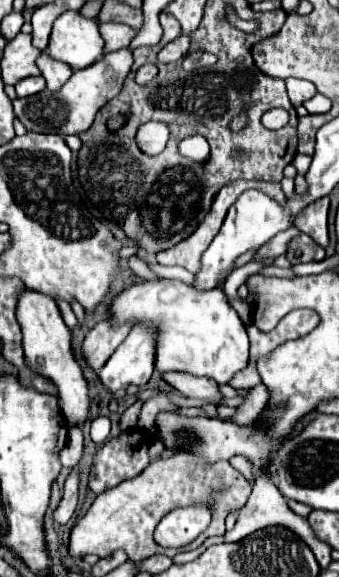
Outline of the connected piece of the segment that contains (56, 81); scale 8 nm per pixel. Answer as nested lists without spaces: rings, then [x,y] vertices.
[[[43,53],[37,61],[45,81],[47,81],[47,89],[49,91],[59,91],[67,81],[69,77],[73,75],[73,69],[61,61],[55,61],[55,59],[49,59],[47,53]]]

